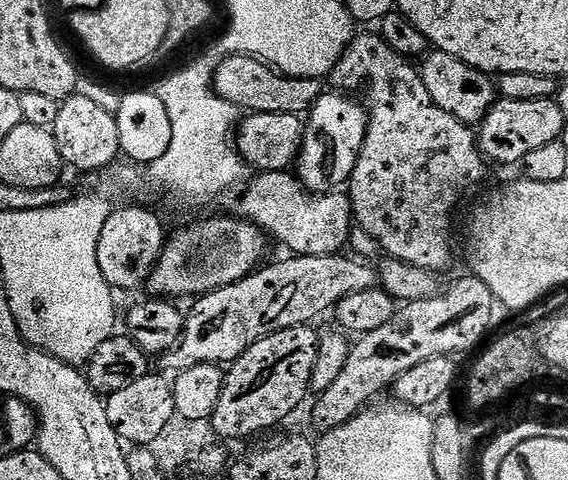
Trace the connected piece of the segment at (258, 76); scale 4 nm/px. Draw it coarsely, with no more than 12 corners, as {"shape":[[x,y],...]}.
{"shape":[[242,54],[224,57],[214,93],[253,114],[310,111],[319,80],[284,76]]}

